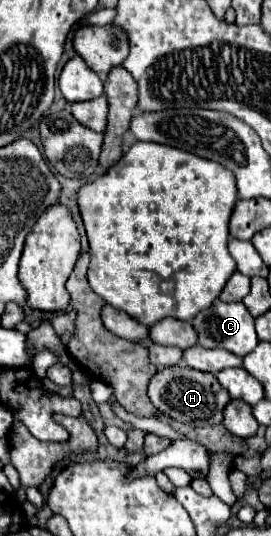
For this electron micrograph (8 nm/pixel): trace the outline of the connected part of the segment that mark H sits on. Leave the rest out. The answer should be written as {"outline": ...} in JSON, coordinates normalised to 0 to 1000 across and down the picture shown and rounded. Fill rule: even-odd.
{"outline":[[[675,677],[579,692],[550,711],[550,744],[587,771],[690,793],[764,797],[823,785],[823,759],[845,752],[845,733],[808,718],[793,700],[705,688]]]}

